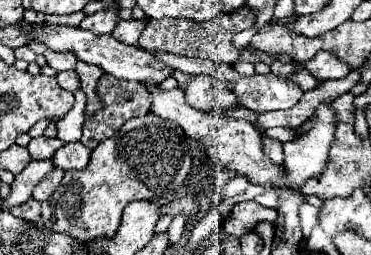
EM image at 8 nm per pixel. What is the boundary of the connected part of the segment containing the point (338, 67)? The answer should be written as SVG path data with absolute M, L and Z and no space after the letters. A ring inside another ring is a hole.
M319 51L313 59L305 61L303 69L307 69L319 81L341 79L341 77L347 77L347 73L351 71L349 65L345 65L343 61L339 61L335 55L327 53L327 51Z

